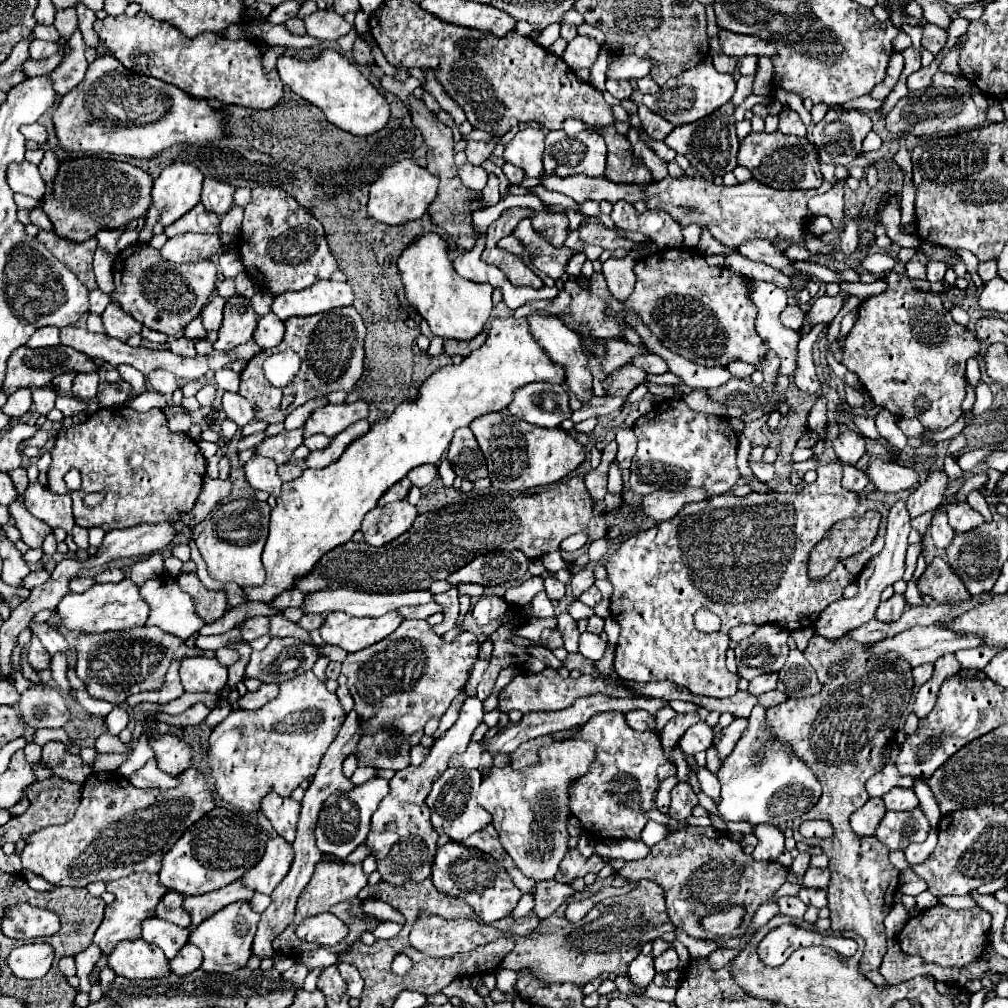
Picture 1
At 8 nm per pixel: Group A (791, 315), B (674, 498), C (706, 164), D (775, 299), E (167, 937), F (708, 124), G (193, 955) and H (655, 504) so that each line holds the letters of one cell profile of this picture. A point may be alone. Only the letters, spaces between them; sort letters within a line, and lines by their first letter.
A
B H
C F
D
E
G

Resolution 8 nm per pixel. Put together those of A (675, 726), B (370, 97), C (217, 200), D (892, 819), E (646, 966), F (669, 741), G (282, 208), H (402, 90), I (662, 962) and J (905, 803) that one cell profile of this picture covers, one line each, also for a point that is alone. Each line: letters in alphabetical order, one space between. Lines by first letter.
A F
B
C
D
E
G
H
I
J

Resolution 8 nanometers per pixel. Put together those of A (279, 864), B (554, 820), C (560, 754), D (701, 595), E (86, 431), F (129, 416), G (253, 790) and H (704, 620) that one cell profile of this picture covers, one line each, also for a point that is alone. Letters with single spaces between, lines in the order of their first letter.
A
B C
D
E F
G
H

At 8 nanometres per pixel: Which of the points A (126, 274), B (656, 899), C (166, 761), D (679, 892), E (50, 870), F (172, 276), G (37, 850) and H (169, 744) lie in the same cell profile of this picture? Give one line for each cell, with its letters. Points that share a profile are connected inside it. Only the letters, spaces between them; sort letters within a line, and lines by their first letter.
A F
B
C H
D
E G

